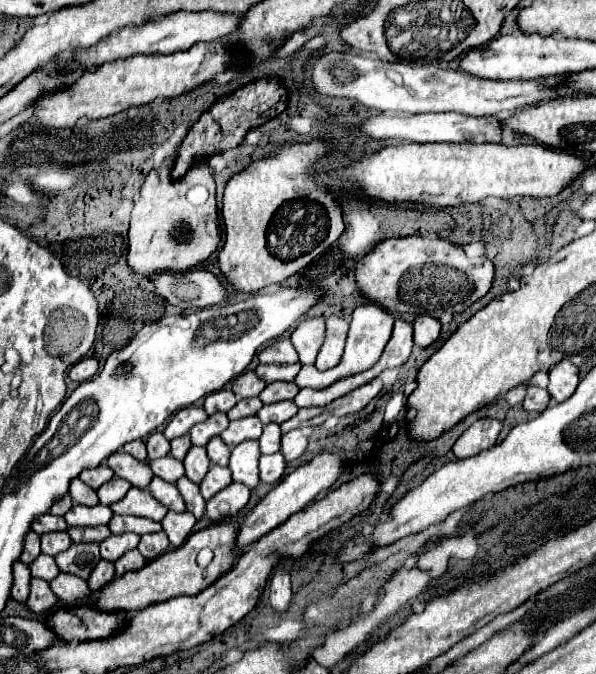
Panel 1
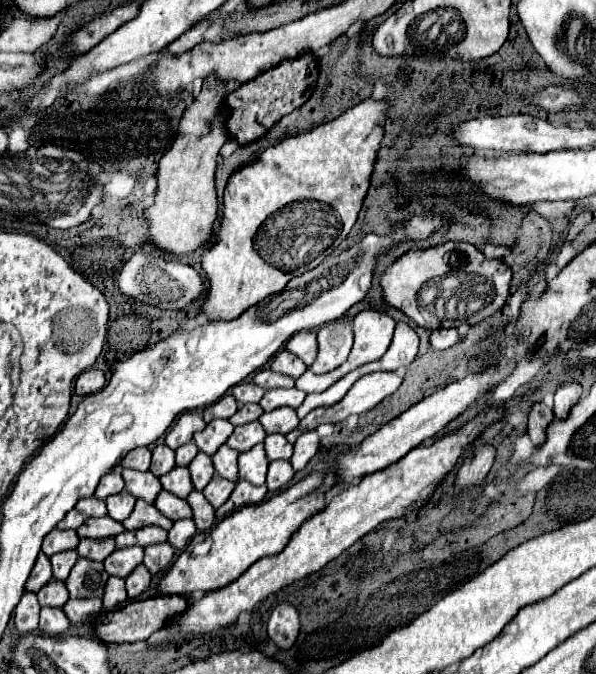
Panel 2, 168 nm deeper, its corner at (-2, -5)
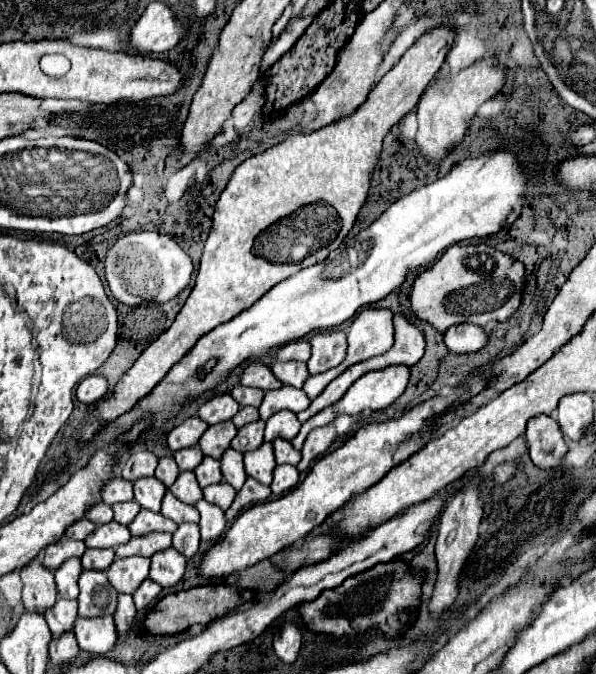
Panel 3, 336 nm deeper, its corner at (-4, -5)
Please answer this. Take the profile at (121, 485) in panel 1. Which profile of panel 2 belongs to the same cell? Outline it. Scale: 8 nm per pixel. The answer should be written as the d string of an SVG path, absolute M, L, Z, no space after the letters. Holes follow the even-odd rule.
M121 491L121 493L115 493L113 497L105 499L105 503L107 503L109 517L115 521L123 521L125 517L131 515L133 505L135 505L135 497L129 495L129 491Z

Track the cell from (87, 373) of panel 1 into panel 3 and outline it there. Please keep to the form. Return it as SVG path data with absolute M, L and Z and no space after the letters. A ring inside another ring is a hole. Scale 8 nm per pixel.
M89 375L79 383L75 395L81 403L87 403L87 405L97 403L107 395L107 379L101 375Z

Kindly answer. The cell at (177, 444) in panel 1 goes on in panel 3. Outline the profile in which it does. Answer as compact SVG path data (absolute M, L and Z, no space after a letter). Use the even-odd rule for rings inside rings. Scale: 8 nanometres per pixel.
M193 445L193 447L187 447L187 449L179 449L175 453L175 461L177 461L181 471L193 471L203 461L203 457L205 455L199 449L199 445Z

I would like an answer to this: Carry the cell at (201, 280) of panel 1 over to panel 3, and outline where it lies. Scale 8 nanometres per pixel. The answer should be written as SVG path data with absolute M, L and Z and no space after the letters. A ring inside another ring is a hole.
M141 231L119 237L105 255L105 279L113 297L125 305L139 305L143 301L165 303L183 291L193 273L189 255L167 235Z

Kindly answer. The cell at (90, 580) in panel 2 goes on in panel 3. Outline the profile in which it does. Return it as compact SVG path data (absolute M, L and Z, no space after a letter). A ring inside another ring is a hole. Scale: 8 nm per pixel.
M83 571L79 577L79 615L81 617L103 617L115 615L117 591L107 581L105 571Z

